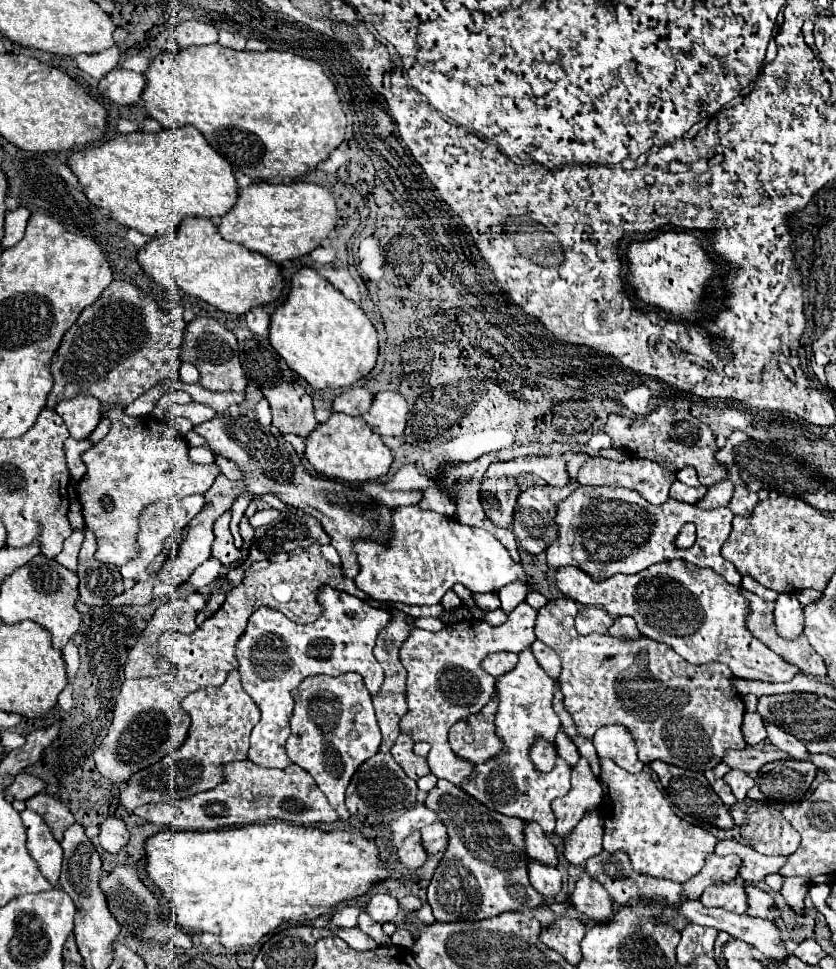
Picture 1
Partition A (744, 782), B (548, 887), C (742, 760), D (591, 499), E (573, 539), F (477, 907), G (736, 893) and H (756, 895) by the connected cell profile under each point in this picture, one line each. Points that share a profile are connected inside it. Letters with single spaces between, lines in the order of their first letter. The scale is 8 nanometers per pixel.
A
B
C
D E
F
G
H

